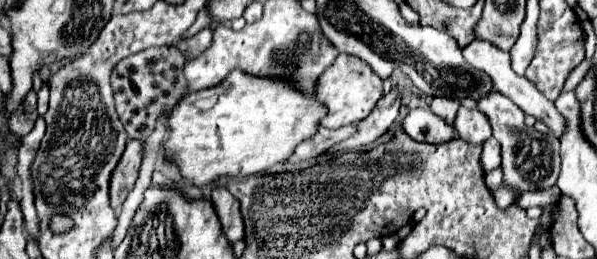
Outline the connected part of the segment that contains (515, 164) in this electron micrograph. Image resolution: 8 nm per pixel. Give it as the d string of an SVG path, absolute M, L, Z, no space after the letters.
M491 90L485 98L479 98L477 108L483 114L487 114L493 128L493 138L501 144L501 156L503 156L501 168L505 174L505 188L493 194L497 208L503 210L509 206L509 196L513 196L511 192L513 188L527 192L535 188L549 188L557 182L561 158L559 158L559 140L555 134L541 134L535 128L527 128L523 110L511 98L505 98L497 90Z

